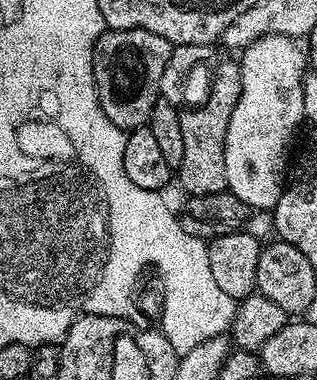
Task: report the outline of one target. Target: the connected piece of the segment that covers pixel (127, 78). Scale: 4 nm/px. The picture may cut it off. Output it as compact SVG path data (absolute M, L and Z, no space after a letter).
M147 29L102 31L93 47L93 72L101 108L111 117L113 127L128 133L148 124L151 109L161 98L163 69L167 69L173 49L174 44Z

